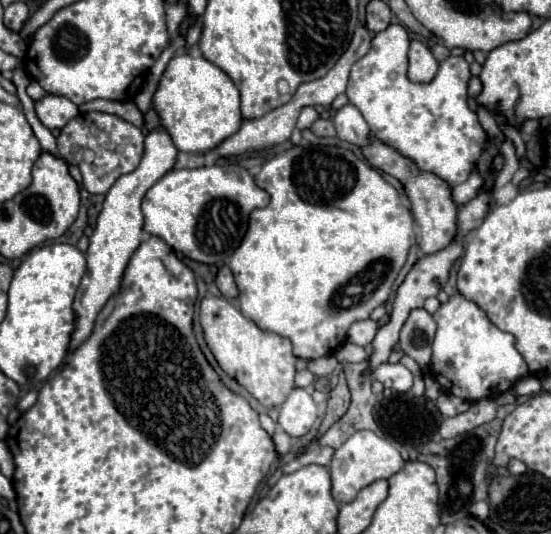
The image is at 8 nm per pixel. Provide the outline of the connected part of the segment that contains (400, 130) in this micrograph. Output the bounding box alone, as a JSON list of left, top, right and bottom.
[346,24,488,184]

